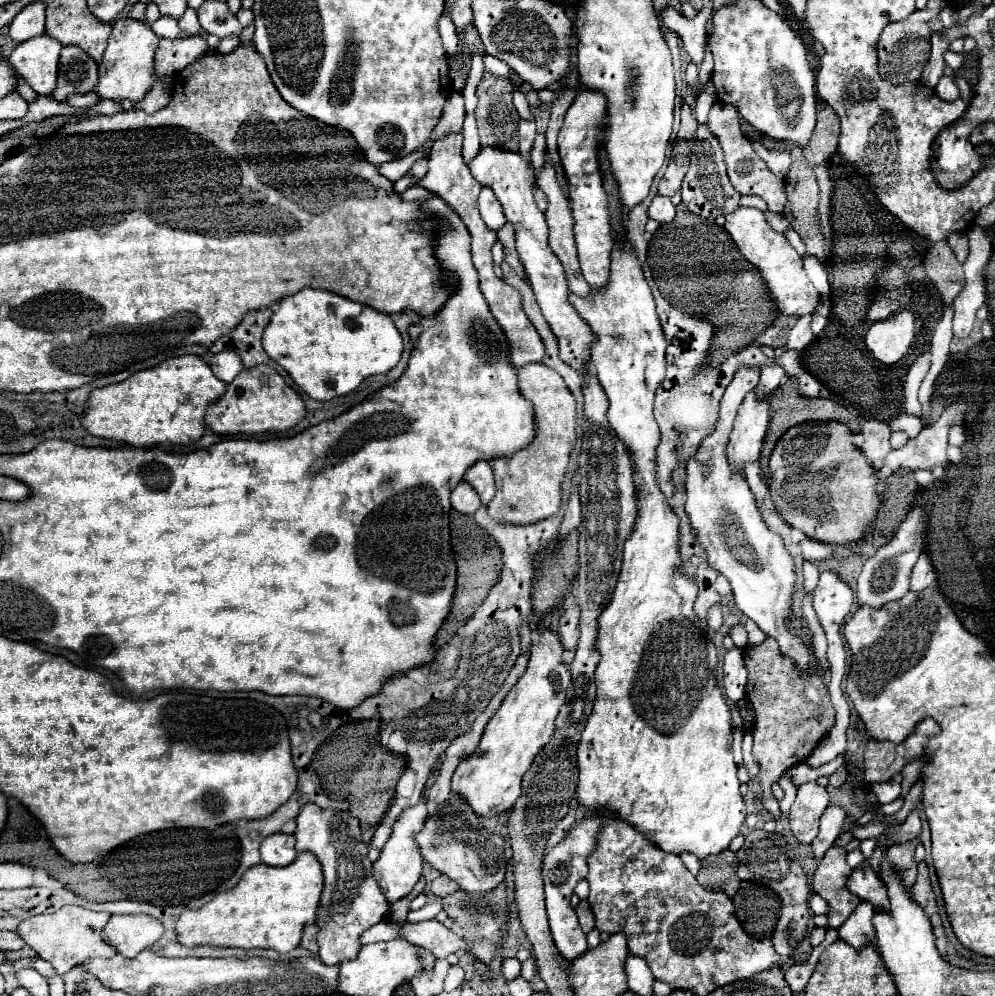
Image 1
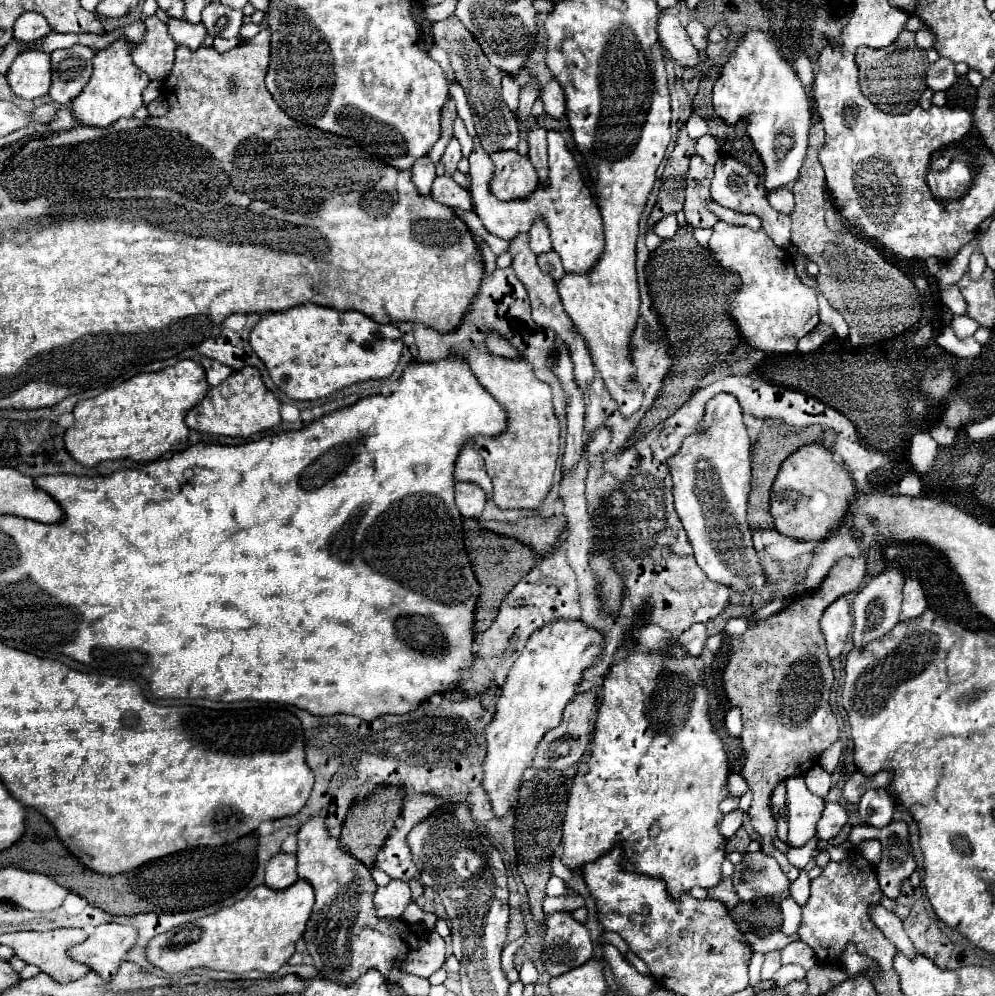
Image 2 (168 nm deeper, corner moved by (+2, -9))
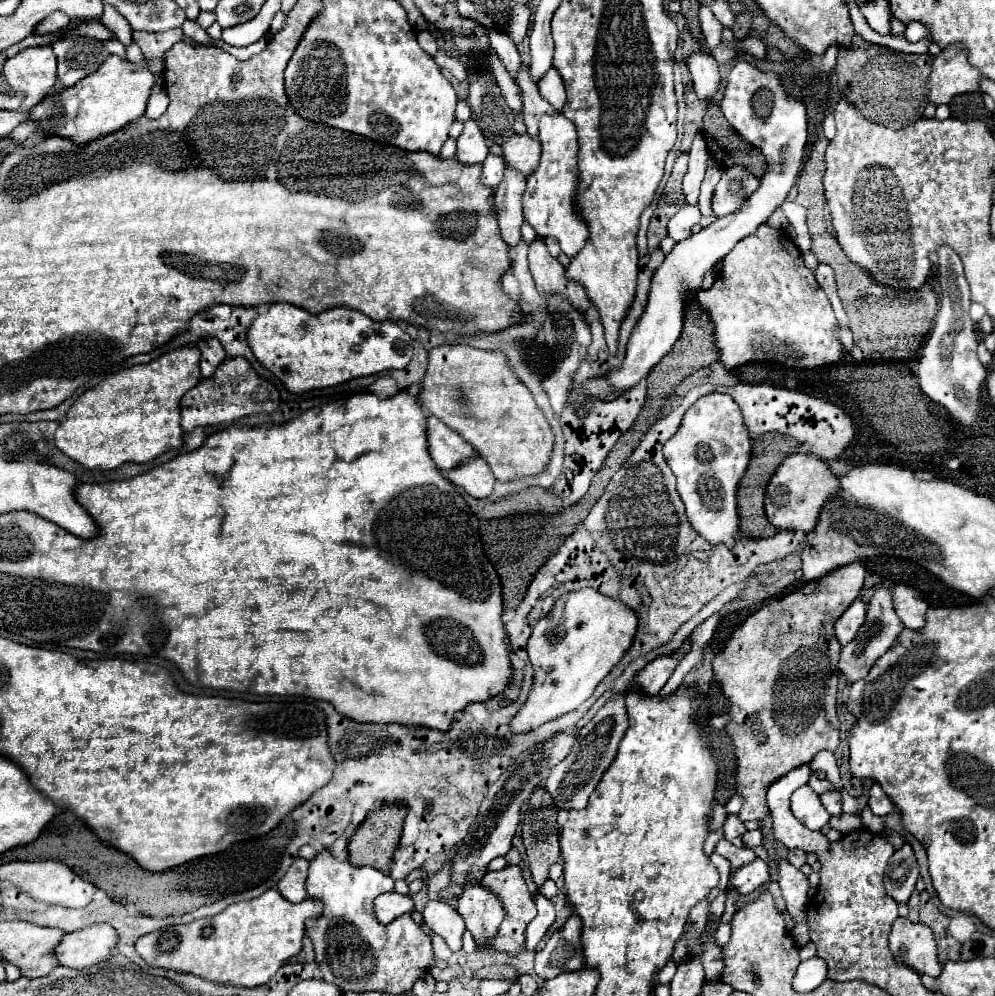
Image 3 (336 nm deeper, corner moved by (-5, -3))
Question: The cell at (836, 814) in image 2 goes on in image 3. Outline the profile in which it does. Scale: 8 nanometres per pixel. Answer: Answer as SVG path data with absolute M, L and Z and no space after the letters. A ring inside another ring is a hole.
M828 790L824 794L820 794L820 800L824 804L824 808L828 810L828 814L832 816L840 816L842 814L842 798L836 790Z

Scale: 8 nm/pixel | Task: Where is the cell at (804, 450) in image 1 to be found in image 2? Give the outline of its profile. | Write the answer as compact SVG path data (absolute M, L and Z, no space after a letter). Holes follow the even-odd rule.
M823 442L807 444L783 460L773 482L771 514L775 528L797 540L825 540L845 520L857 492L859 488L845 462L837 462Z

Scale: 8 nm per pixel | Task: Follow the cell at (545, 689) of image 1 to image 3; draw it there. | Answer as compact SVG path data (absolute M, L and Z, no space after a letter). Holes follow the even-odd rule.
M594 588L562 594L530 636L528 656L534 666L534 686L526 704L510 724L512 732L528 732L552 718L576 710L622 660L624 652L632 646L636 630L636 612L618 598L600 594Z

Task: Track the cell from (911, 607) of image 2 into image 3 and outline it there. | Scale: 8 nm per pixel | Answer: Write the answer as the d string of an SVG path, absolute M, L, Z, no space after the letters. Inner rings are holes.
M904 584L896 586L892 592L892 602L894 602L894 612L898 614L898 618L906 628L920 630L926 624L924 616L926 616L928 604L914 588Z

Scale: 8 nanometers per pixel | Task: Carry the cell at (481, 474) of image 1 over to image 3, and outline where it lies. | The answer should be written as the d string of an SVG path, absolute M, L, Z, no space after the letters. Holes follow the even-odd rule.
M434 416L426 418L426 436L430 458L438 466L438 470L448 472L458 466L462 460L478 454L458 432L450 430L444 422Z

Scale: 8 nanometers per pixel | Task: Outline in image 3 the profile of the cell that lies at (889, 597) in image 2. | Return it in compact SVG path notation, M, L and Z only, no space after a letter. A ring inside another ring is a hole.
M876 590L872 600L870 600L870 608L868 608L868 614L866 614L866 622L862 624L862 628L858 630L856 638L846 644L842 648L842 654L840 654L840 662L838 662L838 670L846 676L846 682L848 684L854 684L862 678L866 678L866 674L870 672L870 668L874 666L874 662L886 654L886 650L894 644L896 636L904 630L900 618L894 614L894 606L892 606L892 592L890 590Z

